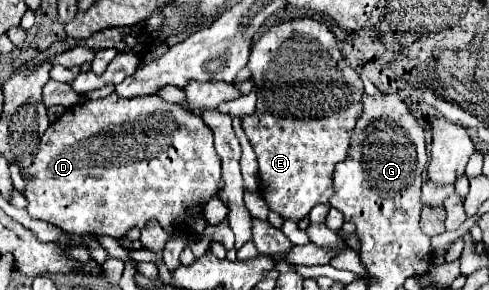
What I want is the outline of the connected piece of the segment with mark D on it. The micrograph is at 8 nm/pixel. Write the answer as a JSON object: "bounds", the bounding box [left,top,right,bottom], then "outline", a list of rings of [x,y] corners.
{"bounds":[24,94,220,238],"outline":[[[110,94],[72,106],[62,118],[50,124],[42,136],[34,164],[24,172],[36,176],[36,182],[26,184],[24,190],[28,214],[52,222],[70,234],[122,238],[128,230],[144,230],[150,220],[156,220],[166,234],[180,230],[190,236],[202,236],[208,226],[202,216],[204,204],[216,196],[220,184],[220,156],[216,156],[212,130],[198,114],[178,104],[168,104],[158,96],[120,98],[118,94]]]}

